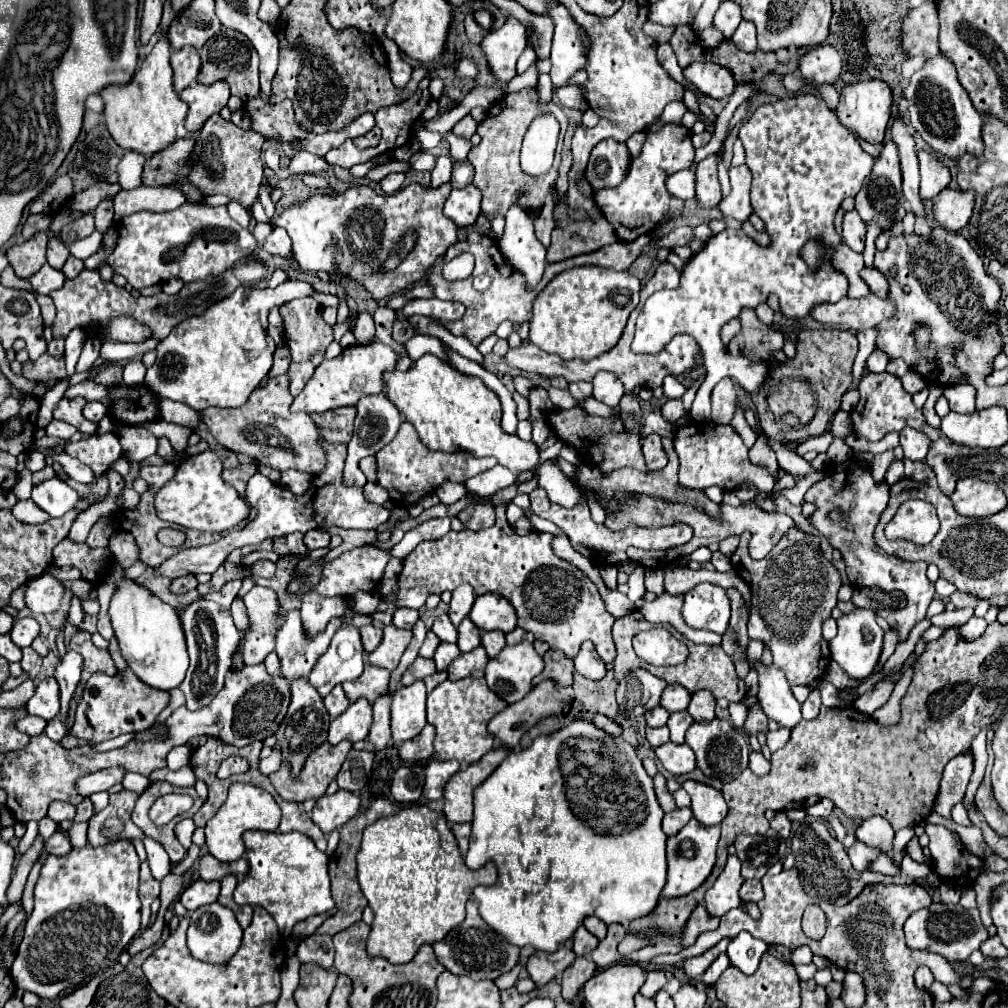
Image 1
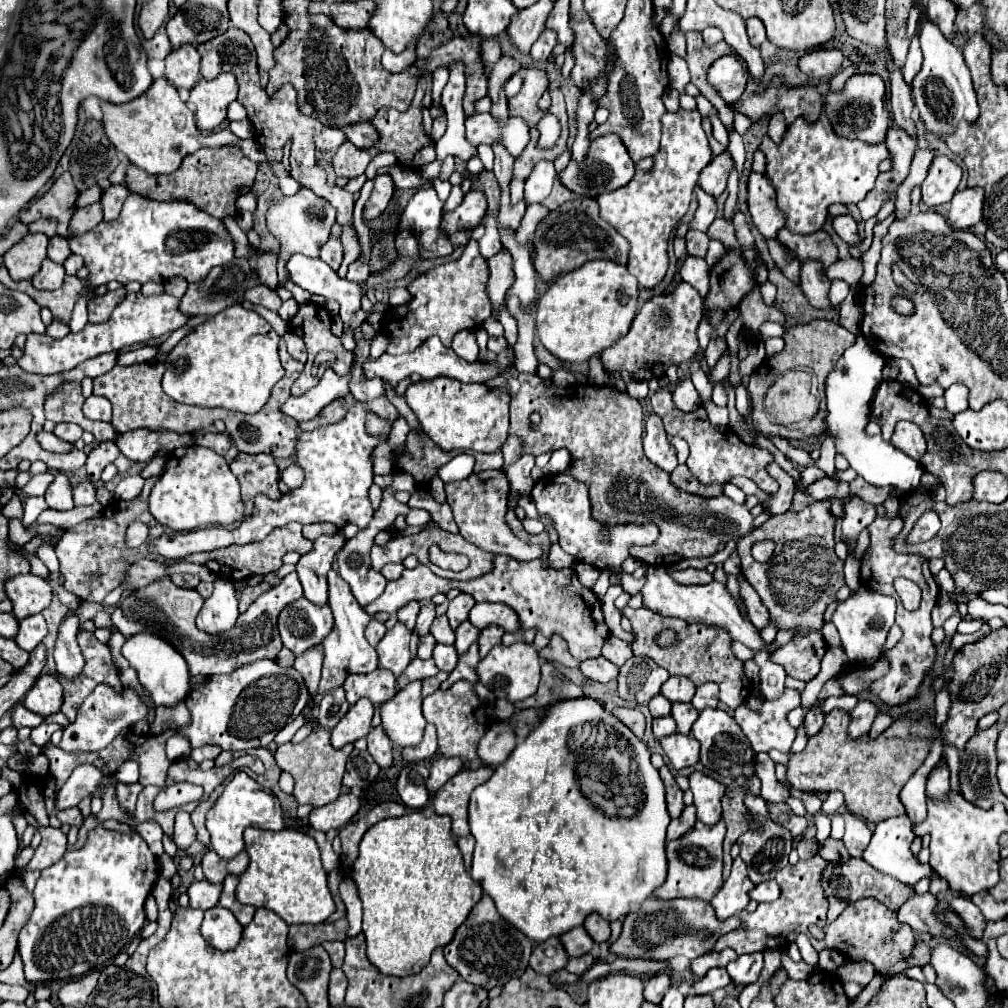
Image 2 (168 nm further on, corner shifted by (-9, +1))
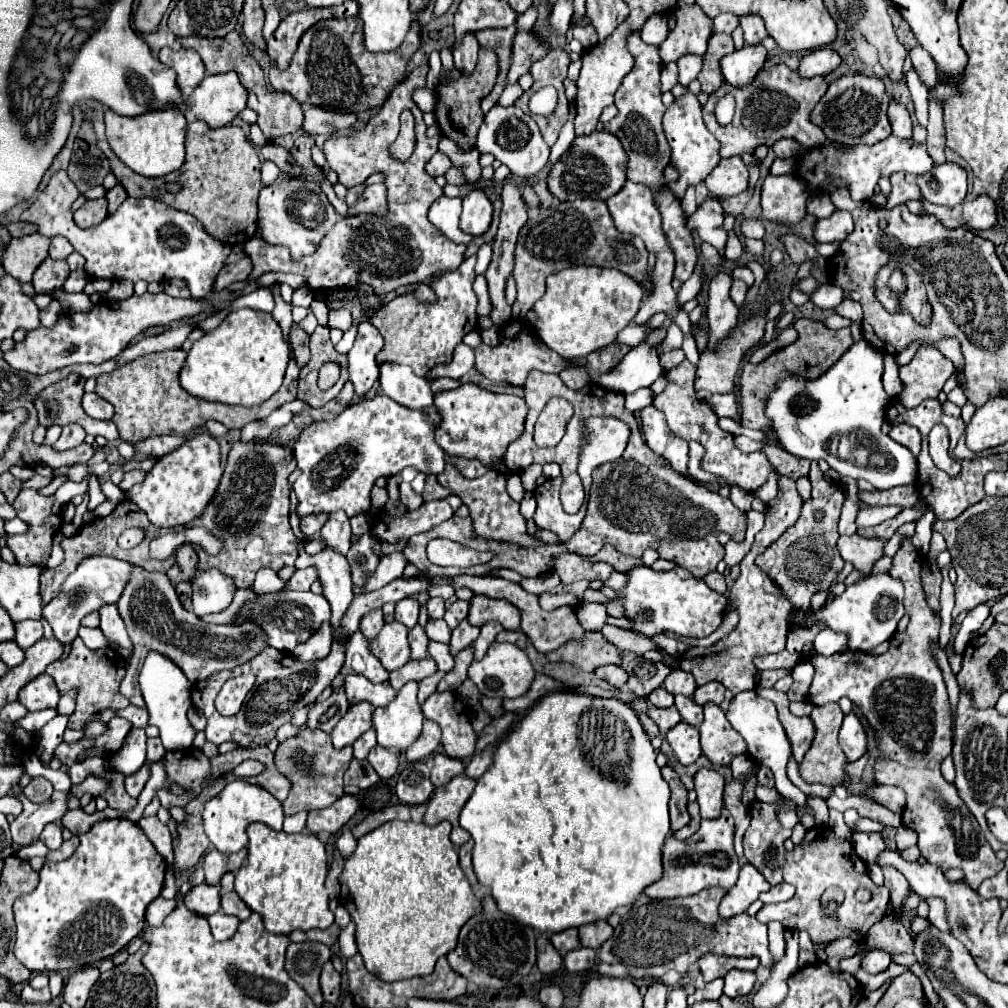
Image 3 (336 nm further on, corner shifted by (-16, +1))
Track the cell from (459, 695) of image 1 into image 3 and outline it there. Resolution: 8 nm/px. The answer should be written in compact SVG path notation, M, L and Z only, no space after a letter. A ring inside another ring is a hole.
M434 692L422 706L422 712L428 720L438 722L438 726L442 728L442 748L448 756L452 758L470 758L476 750L474 742L476 742L476 734L470 726L470 710L458 702L454 692Z

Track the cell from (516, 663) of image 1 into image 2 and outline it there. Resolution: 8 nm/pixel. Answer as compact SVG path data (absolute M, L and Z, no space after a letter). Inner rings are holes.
M515 642L511 646L499 644L479 662L477 672L479 672L479 682L485 688L489 688L497 698L519 702L537 692L539 678L541 678L541 660L533 644L527 642Z

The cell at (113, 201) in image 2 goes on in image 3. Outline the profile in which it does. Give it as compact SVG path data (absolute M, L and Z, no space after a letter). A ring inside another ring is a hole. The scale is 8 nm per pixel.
M116 184L112 190L108 190L106 192L106 200L108 200L108 212L112 214L124 200L128 198L128 194L126 194L126 190L120 186L120 184Z

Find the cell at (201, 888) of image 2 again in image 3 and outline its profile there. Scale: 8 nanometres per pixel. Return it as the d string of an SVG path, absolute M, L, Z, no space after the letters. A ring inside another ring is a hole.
M198 884L184 896L184 906L200 916L210 916L220 910L220 886Z

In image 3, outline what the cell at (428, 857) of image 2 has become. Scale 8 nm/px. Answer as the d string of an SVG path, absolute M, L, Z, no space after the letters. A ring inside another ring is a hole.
M392 820L358 838L356 850L344 860L344 870L338 876L342 886L342 906L356 924L354 938L358 954L364 958L364 966L384 982L432 974L436 960L456 948L460 928L468 918L482 910L480 900L474 896L458 864L458 852L448 836L450 822L426 826L424 822Z

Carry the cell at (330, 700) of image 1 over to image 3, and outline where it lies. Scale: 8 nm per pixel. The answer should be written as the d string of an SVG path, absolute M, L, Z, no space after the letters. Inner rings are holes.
M334 688L330 698L326 698L324 702L316 702L308 710L306 726L308 728L318 728L322 732L332 732L332 728L338 724L338 720L346 714L348 708L350 708L350 704L346 700L344 690L342 688Z

